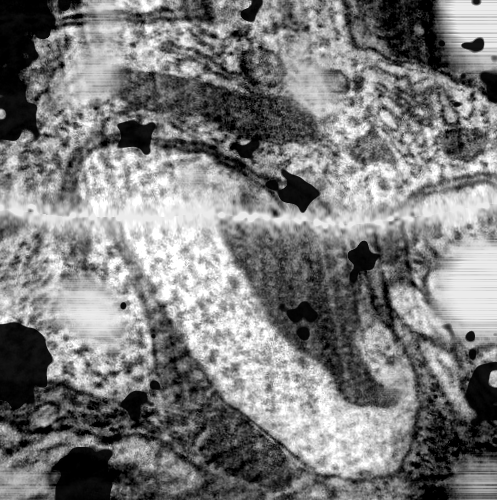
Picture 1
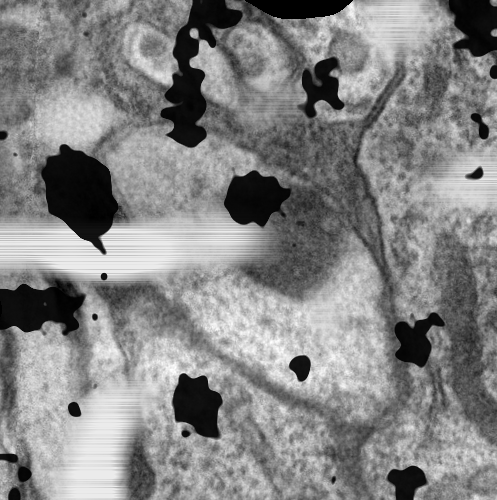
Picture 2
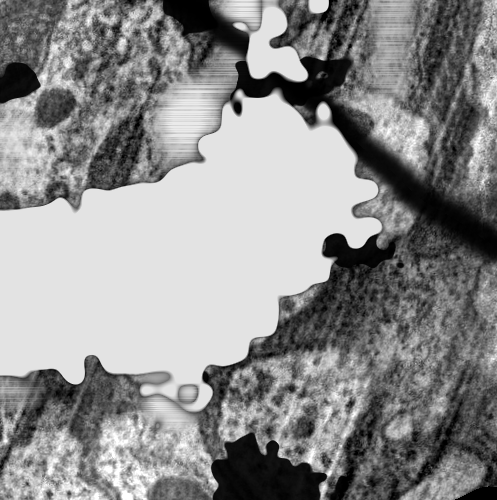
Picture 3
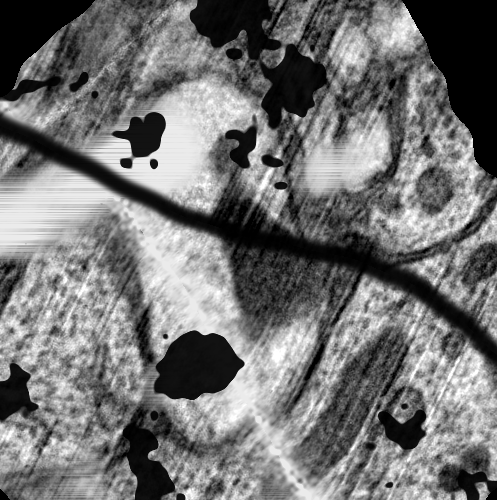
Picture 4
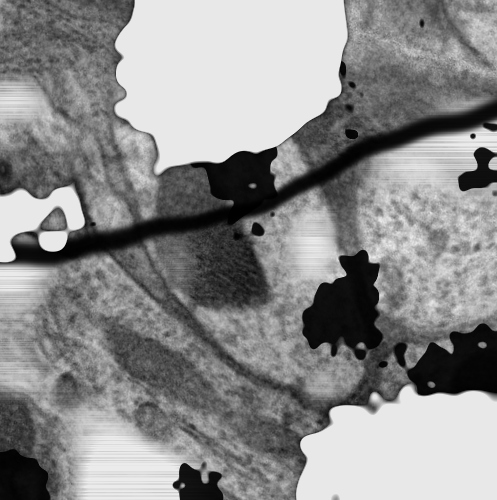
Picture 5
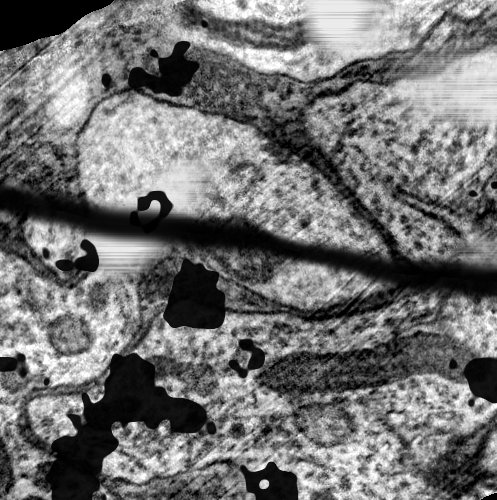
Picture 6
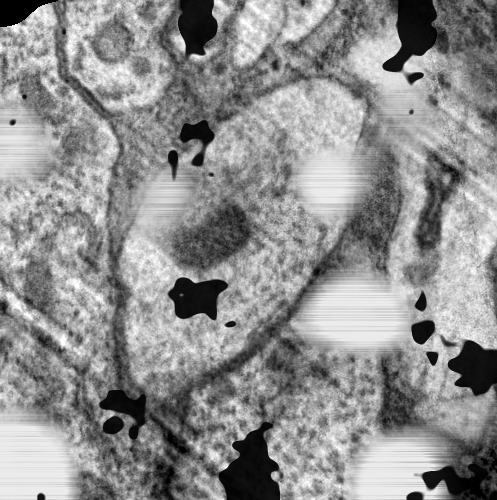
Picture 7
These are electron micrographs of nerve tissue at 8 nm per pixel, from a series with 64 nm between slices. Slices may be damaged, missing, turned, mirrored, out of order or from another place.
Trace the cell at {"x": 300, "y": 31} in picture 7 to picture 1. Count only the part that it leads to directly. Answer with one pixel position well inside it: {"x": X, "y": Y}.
{"x": 442, "y": 363}

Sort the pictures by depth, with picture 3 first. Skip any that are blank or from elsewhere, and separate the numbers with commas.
3, 5, 1, 4, 6, 2, 7

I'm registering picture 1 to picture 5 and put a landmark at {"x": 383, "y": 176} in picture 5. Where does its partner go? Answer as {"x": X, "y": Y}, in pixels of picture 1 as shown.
{"x": 125, "y": 359}

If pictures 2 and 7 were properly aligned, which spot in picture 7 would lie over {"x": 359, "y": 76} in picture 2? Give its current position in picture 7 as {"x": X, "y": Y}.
{"x": 103, "y": 66}

